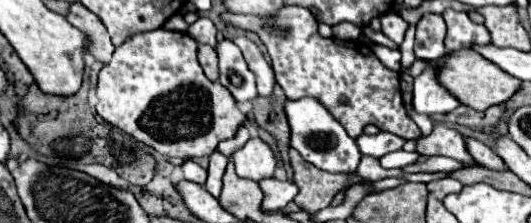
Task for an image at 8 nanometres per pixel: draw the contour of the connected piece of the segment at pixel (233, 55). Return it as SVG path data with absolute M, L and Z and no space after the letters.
M224 39L216 47L220 59L220 83L234 95L236 101L254 101L258 97L256 77L250 73L240 49Z

